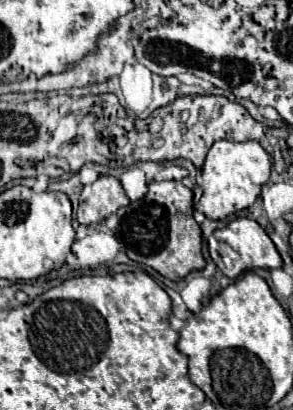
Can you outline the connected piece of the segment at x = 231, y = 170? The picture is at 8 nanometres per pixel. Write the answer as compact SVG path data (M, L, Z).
M215 141L209 149L205 165L201 169L201 209L209 219L227 219L229 215L247 209L261 195L261 187L269 181L271 157L257 141Z

